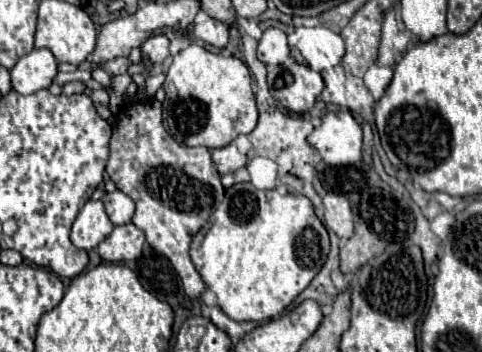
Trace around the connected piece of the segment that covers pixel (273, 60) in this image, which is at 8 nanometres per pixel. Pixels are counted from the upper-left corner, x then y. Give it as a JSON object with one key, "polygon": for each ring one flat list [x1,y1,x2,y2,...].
{"polygon":[[265,29,259,41,257,59,265,65,281,65,289,59,289,45,287,35,281,29]]}

